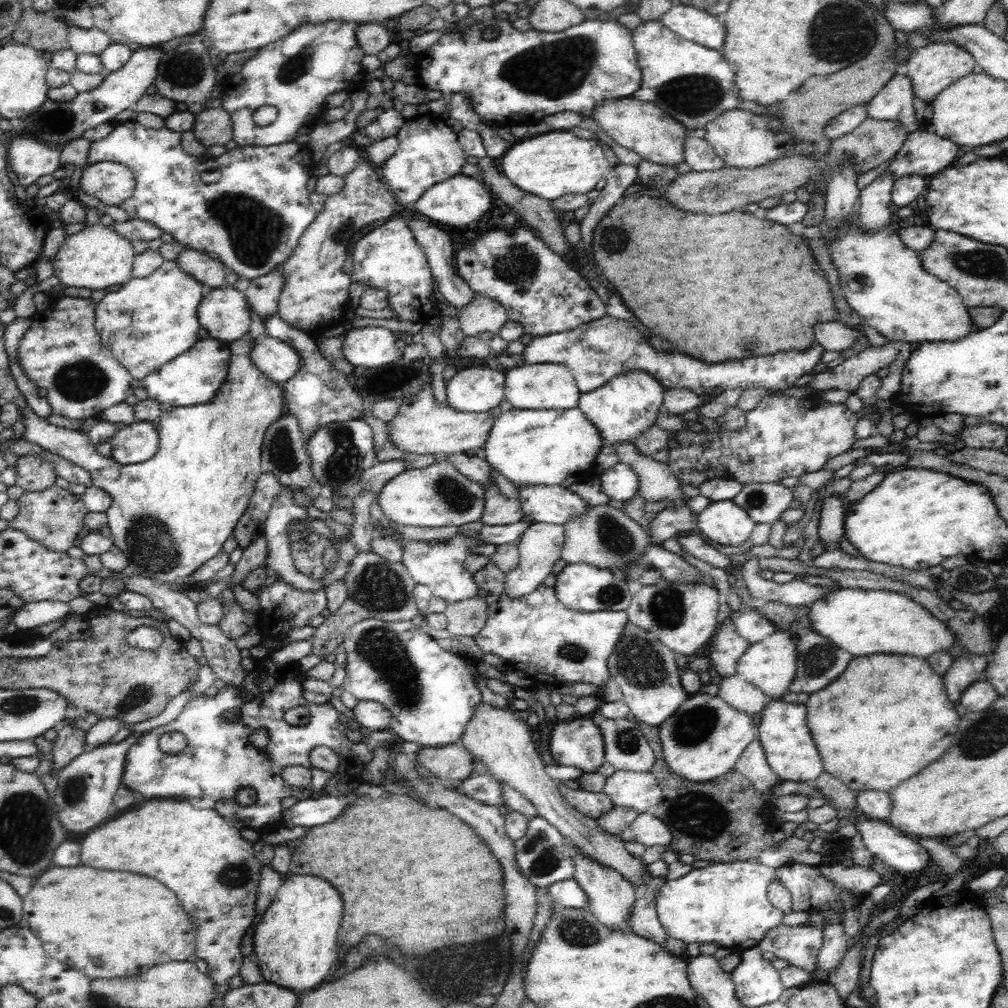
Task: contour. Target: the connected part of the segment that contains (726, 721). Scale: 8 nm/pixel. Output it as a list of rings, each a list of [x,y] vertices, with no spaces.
[[[692,694],[680,704],[675,714],[660,722],[659,736],[664,762],[676,775],[690,781],[706,782],[734,770],[746,746],[757,738],[752,715],[739,711],[724,702],[718,695]]]

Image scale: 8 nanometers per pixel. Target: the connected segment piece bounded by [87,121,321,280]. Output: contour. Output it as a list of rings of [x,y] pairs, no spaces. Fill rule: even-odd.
[[[132,121],[120,124],[113,122],[114,130],[110,132],[105,138],[100,140],[92,141],[91,147],[88,155],[88,162],[117,162],[127,166],[134,174],[136,178],[136,187],[131,198],[128,201],[124,201],[121,207],[130,214],[132,219],[140,219],[146,222],[150,222],[162,229],[162,232],[168,232],[172,234],[174,240],[173,242],[178,242],[183,245],[184,248],[192,248],[200,250],[202,252],[214,252],[214,254],[219,254],[220,261],[229,268],[230,271],[236,272],[240,277],[249,278],[250,280],[264,276],[265,274],[271,273],[272,270],[281,266],[281,264],[292,254],[292,251],[298,246],[299,238],[302,233],[308,228],[309,224],[316,218],[319,213],[320,204],[310,201],[308,198],[311,194],[306,186],[307,181],[310,178],[312,165],[308,165],[308,160],[302,156],[302,146],[295,141],[292,142],[281,142],[280,144],[272,146],[239,146],[231,150],[226,150],[226,152],[218,157],[213,156],[203,156],[196,157],[188,154],[182,146],[181,135],[177,134],[174,130],[169,130],[166,127],[160,128],[159,130],[152,130],[152,128],[146,128],[140,124],[140,122]],[[207,170],[224,170],[222,178],[218,180],[216,184],[205,184],[200,181],[200,174]]]

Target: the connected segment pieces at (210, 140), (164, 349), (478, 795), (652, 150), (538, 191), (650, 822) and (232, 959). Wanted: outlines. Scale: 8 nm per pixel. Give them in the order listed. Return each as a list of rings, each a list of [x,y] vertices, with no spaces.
[[[208,108],[196,114],[195,124],[192,132],[204,146],[225,146],[232,140],[233,121],[227,110],[218,108]]]
[[[176,260],[164,261],[152,274],[144,277],[131,277],[122,283],[119,290],[107,292],[97,302],[95,308],[95,328],[102,342],[112,351],[114,358],[137,379],[144,378],[152,371],[158,370],[173,358],[198,342],[201,325],[198,308],[202,302],[204,284],[198,282],[191,274],[180,269]]]
[[[472,774],[464,780],[459,788],[464,795],[480,802],[482,805],[498,807],[504,803],[504,790],[491,774]]]
[[[632,97],[604,98],[593,108],[592,121],[617,144],[634,150],[644,160],[671,167],[685,161],[683,138],[688,128],[671,118],[653,102]]]
[[[569,130],[550,131],[524,142],[516,141],[510,144],[509,149],[502,155],[502,173],[521,190],[534,194],[536,197],[551,201],[566,194],[587,194],[595,190],[602,179],[607,179],[611,170],[608,160],[604,156],[602,146],[595,140],[580,138]]]
[[[653,811],[640,813],[619,836],[624,842],[639,842],[647,847],[670,847],[672,841],[671,830],[665,822],[656,817]]]
[[[158,798],[146,800],[136,808],[120,814],[118,818],[108,820],[106,824],[85,833],[80,846],[84,866],[100,866],[102,870],[132,870],[134,874],[148,874],[150,878],[164,882],[170,890],[176,892],[188,910],[196,910],[188,912],[196,924],[194,953],[208,963],[207,973],[214,982],[225,984],[240,974],[245,957],[240,946],[242,937],[248,928],[254,926],[253,920],[256,919],[256,888],[263,863],[254,855],[253,844],[240,835],[240,829],[234,827],[233,821],[227,820],[216,810],[198,810],[191,800],[186,802],[177,798]]]

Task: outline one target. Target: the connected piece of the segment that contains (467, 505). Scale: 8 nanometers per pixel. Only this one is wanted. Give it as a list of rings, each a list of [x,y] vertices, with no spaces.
[[[438,458],[426,468],[405,470],[392,478],[376,497],[384,512],[383,516],[394,524],[439,528],[460,527],[481,521],[485,506],[484,494],[484,487],[480,483],[463,475],[446,458]]]

